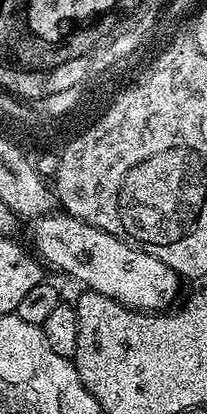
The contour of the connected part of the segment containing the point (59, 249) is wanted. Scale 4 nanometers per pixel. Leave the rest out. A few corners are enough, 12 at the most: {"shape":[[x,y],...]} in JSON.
{"shape":[[67,214],[41,216],[39,255],[137,312],[177,303],[166,262]]}

